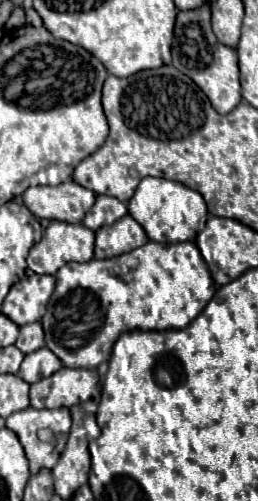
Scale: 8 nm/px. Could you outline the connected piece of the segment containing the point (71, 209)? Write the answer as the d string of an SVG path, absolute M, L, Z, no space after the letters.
M66 181L56 187L28 187L24 193L24 205L42 219L56 219L68 223L80 223L86 211L94 205L96 193L74 183Z

